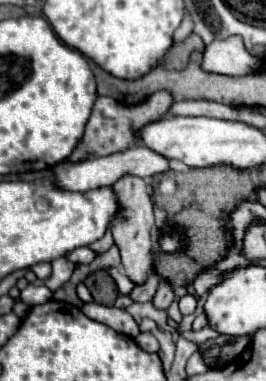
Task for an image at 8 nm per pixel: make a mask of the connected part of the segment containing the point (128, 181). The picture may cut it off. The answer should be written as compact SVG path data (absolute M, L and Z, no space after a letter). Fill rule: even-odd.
M122 177L112 185L112 191L116 193L116 201L118 201L118 213L112 219L112 235L114 235L114 243L120 249L126 275L136 285L144 283L152 267L152 245L154 245L152 231L156 229L156 221L150 201L150 189L152 189L150 179L140 179L140 177Z

